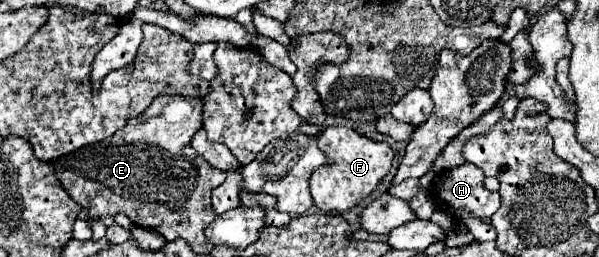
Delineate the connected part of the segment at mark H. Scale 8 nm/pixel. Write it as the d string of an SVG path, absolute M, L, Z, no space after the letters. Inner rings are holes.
M465 163L461 167L455 167L451 171L445 171L445 175L439 175L431 185L431 199L437 207L437 211L445 211L451 215L455 223L461 223L461 211L469 211L477 219L489 219L500 207L500 195L498 191L487 191L483 187L483 173L473 163Z

